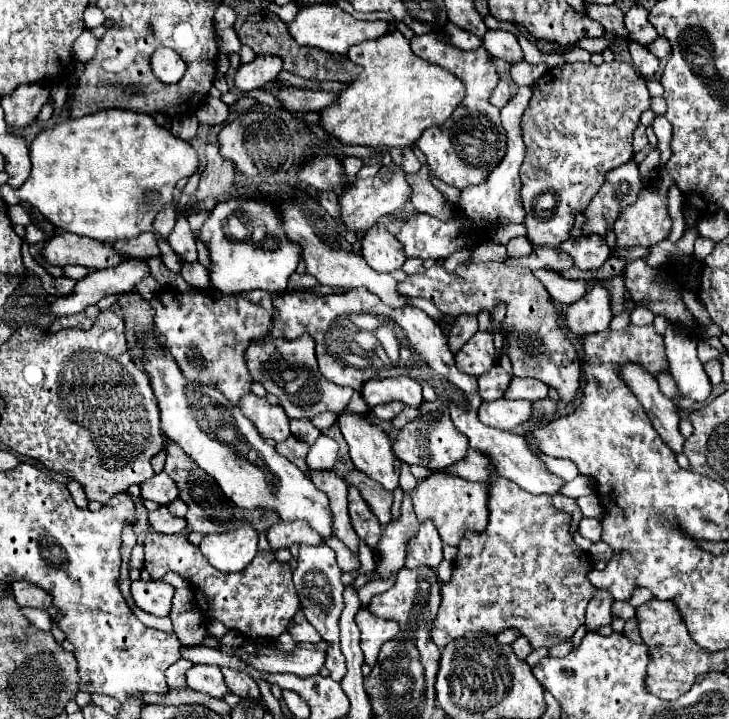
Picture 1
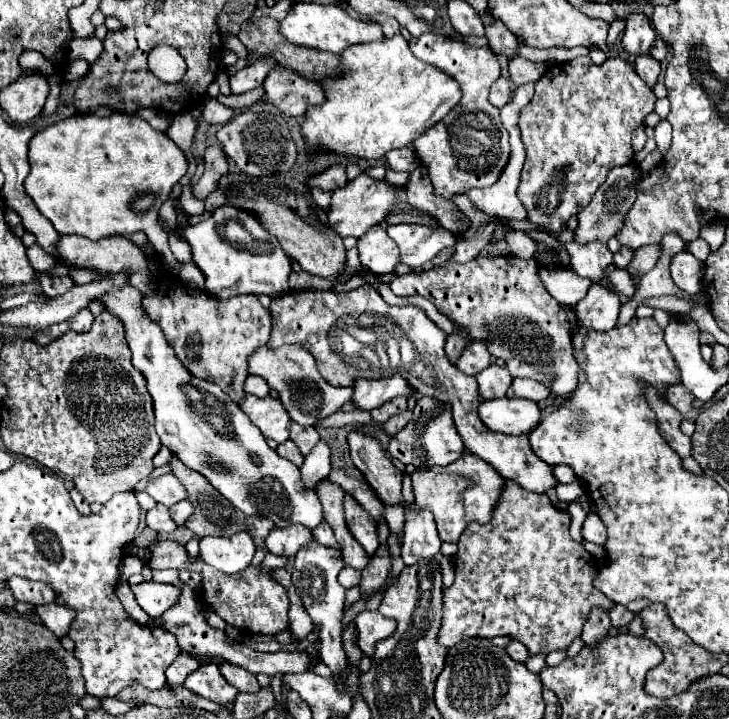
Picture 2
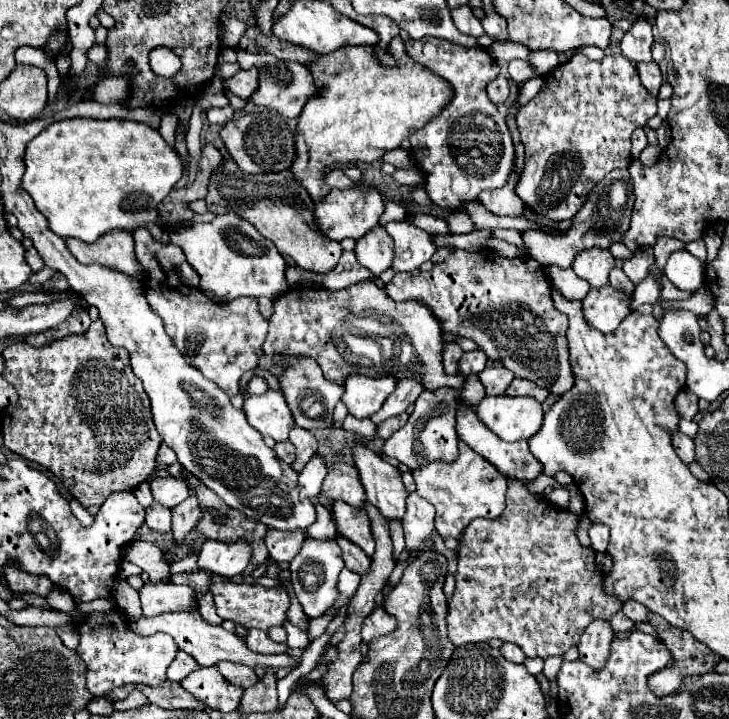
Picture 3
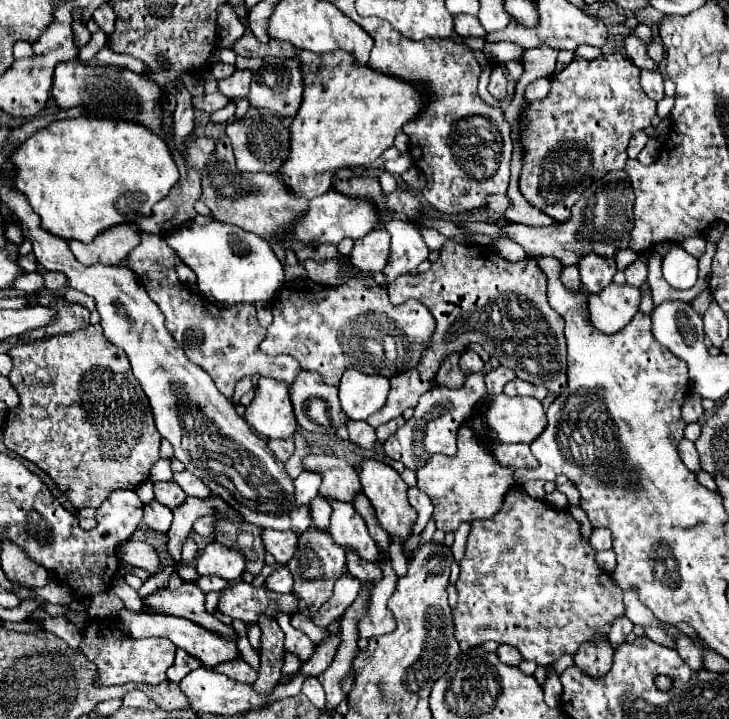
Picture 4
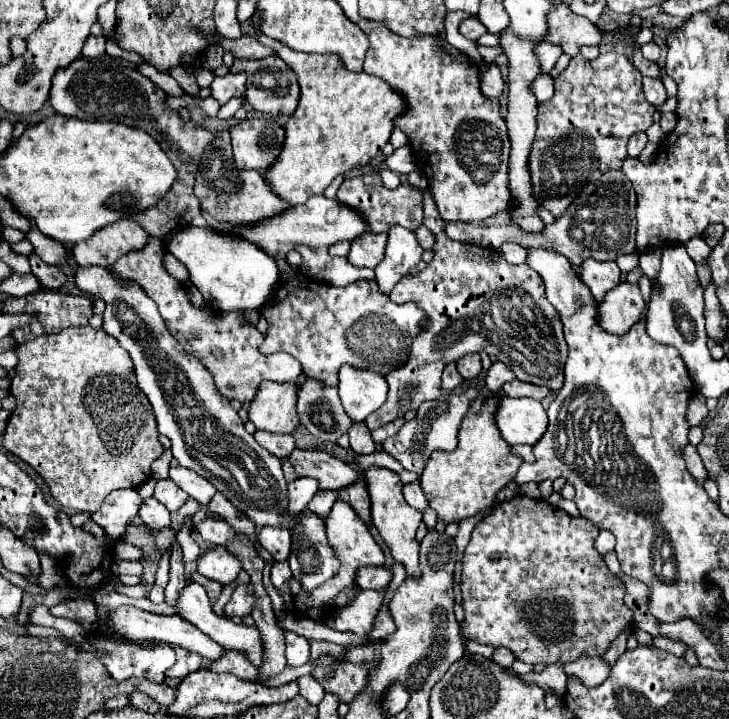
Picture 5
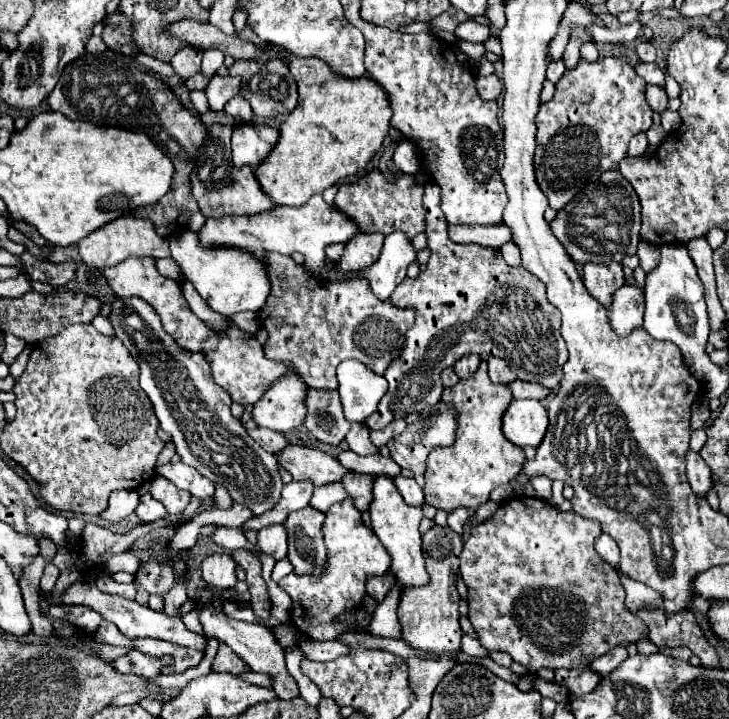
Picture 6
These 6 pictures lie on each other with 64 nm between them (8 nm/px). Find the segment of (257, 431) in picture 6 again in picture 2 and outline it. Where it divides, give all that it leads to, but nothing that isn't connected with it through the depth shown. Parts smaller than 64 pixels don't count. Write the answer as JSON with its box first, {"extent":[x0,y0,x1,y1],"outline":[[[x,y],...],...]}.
{"extent":[276,440,304,468],"outline":[[[286,440],[286,442],[282,442],[282,444],[278,444],[278,448],[276,448],[276,452],[282,456],[282,458],[288,458],[290,462],[294,462],[298,468],[300,468],[300,464],[304,462],[304,458],[302,458],[302,454],[300,454],[300,450],[298,450],[298,446],[292,442],[292,440]]]}

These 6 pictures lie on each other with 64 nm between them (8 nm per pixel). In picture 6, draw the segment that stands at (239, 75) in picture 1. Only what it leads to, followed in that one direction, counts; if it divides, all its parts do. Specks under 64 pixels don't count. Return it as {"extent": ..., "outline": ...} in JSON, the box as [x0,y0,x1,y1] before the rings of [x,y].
{"extent":[204,74,240,112],"outline":[[[216,74],[216,76],[210,78],[210,82],[208,82],[204,92],[206,92],[206,98],[208,98],[210,110],[220,112],[220,110],[224,110],[226,102],[240,92],[240,78],[238,80],[232,78],[232,76],[222,78],[222,76]]]}

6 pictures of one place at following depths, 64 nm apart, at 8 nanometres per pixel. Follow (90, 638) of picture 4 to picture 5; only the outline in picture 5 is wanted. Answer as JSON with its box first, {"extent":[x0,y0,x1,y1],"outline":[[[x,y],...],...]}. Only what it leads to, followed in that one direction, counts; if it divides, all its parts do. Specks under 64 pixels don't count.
{"extent":[90,634,174,682],"outline":[[[90,634],[90,642],[102,650],[106,650],[106,670],[116,680],[126,680],[130,676],[142,676],[150,682],[162,682],[164,672],[174,664],[174,650],[166,644],[156,646],[154,650],[146,650],[132,644],[118,644],[106,640],[102,634]]]}

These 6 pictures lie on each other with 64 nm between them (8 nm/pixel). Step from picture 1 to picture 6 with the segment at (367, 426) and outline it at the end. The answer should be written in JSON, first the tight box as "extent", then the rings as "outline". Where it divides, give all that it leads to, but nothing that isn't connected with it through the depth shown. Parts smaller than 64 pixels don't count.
{"extent":[370,476,430,588],"outline":[[[376,476],[374,482],[374,500],[370,504],[370,524],[374,534],[380,538],[384,544],[386,552],[392,558],[392,574],[396,580],[402,584],[402,588],[408,586],[424,586],[428,584],[430,576],[424,566],[424,556],[422,556],[422,536],[420,536],[420,520],[422,520],[422,508],[412,508],[404,504],[404,498],[400,498],[400,492],[392,484],[392,478],[388,476]]]}

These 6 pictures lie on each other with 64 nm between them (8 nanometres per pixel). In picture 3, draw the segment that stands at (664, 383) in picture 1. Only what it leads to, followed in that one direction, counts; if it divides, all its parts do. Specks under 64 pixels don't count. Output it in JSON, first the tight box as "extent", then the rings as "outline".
{"extent":[674,390,698,420],"outline":[[[682,390],[682,392],[676,396],[674,404],[676,404],[678,414],[680,414],[682,418],[686,418],[686,420],[694,420],[694,416],[698,414],[698,396],[696,396],[694,392],[684,392],[684,390]]]}

